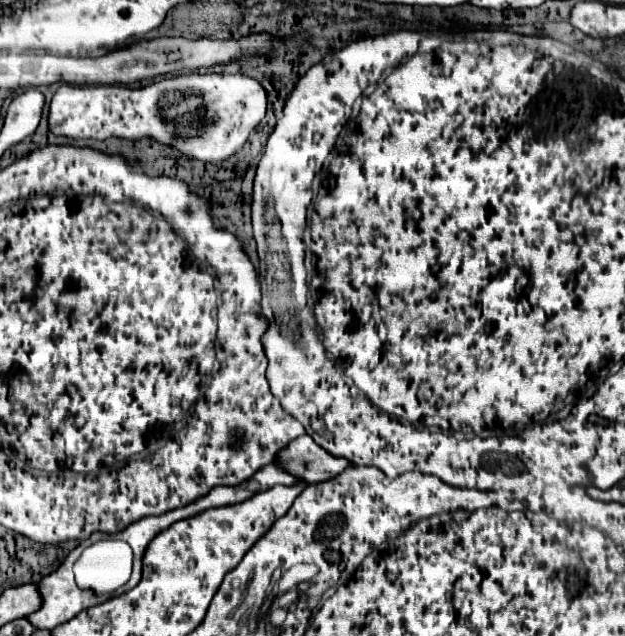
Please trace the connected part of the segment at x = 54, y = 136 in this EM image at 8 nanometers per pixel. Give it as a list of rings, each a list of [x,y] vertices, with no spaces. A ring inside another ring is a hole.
[[[189,75],[177,77],[175,81],[157,81],[143,89],[113,87],[117,89],[113,93],[113,99],[109,95],[109,89],[111,87],[107,85],[61,85],[53,95],[50,87],[40,87],[45,96],[45,105],[35,133],[43,125],[43,131],[49,137],[47,145],[65,144],[94,149],[95,145],[109,141],[109,137],[131,141],[155,137],[159,143],[173,145],[181,153],[215,163],[231,157],[243,147],[245,139],[265,117],[267,107],[267,95],[263,87],[245,75]],[[169,105],[189,107],[193,113],[169,113]]]

